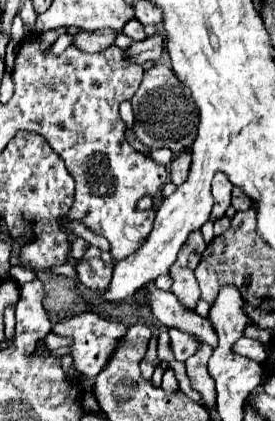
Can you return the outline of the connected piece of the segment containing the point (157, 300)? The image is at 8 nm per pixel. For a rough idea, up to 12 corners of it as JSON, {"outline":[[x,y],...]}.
{"outline":[[150,289],[150,309],[166,327],[192,333],[216,347],[208,319],[182,309],[172,291]]}

